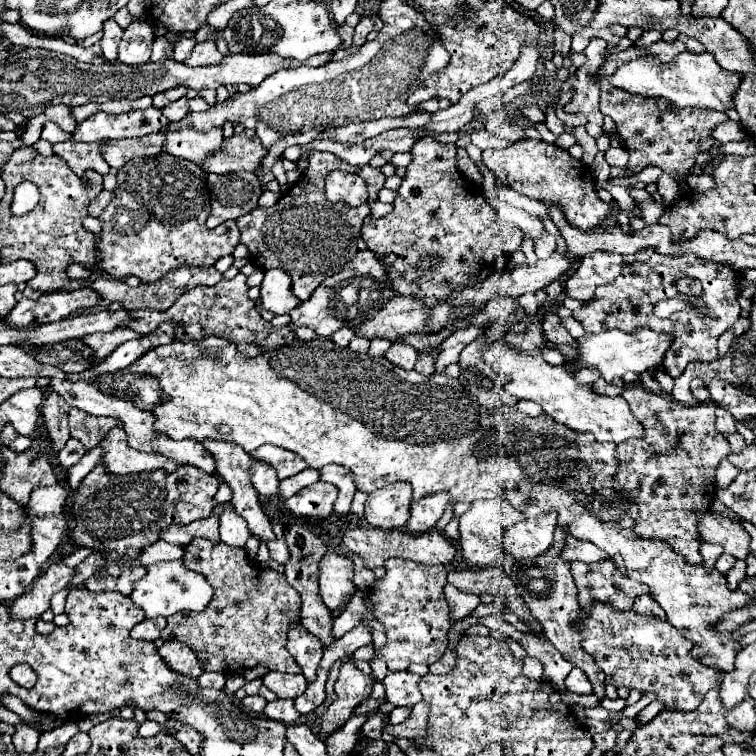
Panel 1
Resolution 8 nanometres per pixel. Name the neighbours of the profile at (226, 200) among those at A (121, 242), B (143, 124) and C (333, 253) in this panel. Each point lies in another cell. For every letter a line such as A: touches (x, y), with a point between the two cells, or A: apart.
A: touches (210, 208)
B: apart
C: touches (246, 214)

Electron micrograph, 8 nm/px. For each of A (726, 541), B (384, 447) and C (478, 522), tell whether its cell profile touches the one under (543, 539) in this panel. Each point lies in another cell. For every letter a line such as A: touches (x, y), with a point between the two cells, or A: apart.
A: apart
B: touches (556, 517)
C: touches (514, 523)

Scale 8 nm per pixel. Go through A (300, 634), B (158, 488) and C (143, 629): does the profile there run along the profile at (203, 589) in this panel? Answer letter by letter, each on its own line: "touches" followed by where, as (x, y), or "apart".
A: apart
B: touches (136, 580)
C: touches (155, 617)

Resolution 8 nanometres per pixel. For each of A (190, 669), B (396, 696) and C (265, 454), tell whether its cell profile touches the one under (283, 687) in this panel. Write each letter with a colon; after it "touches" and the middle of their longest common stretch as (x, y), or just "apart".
A: apart
B: apart
C: apart

